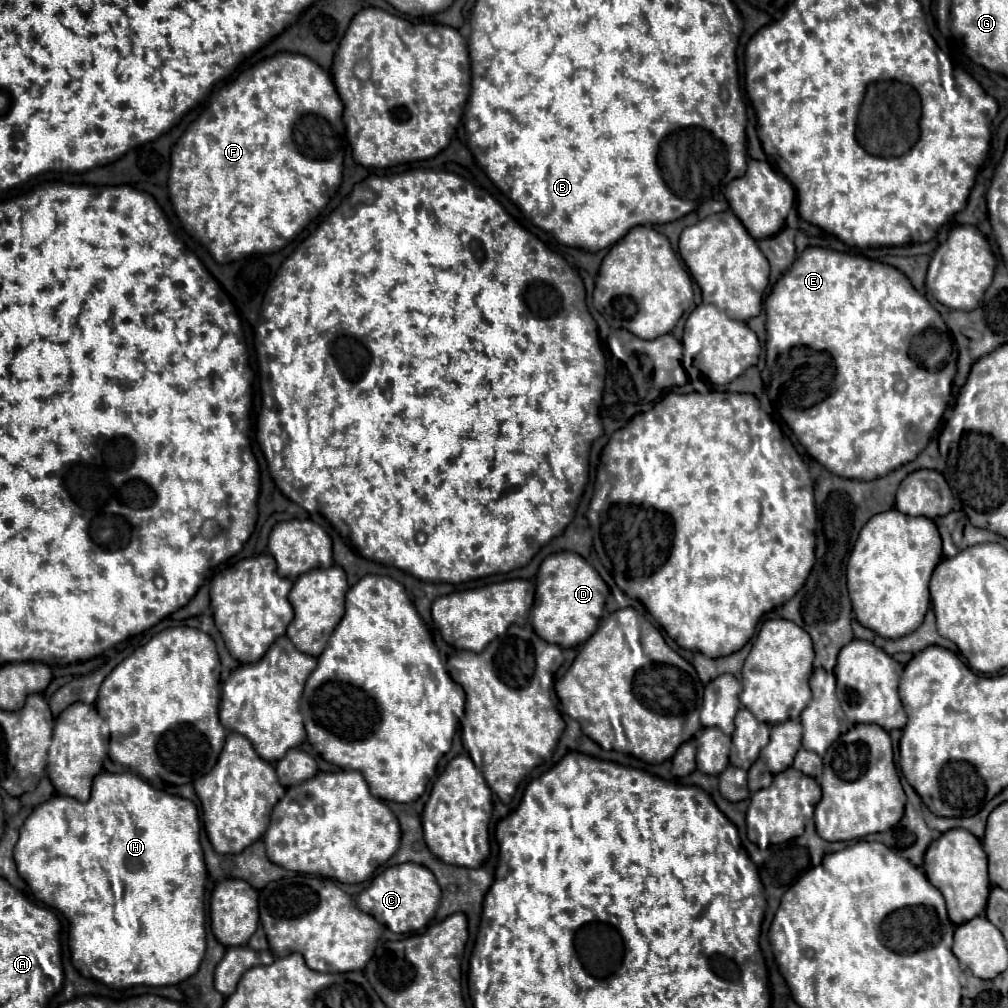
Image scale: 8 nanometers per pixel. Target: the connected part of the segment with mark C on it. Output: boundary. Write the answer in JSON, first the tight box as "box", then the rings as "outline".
{"box":[357,863,441,934],"outline":[[[401,863],[379,873],[371,881],[371,885],[359,893],[357,907],[373,915],[381,925],[389,927],[391,931],[405,934],[423,929],[433,919],[439,899],[441,889],[435,881],[435,875],[427,867],[417,863]]]}

